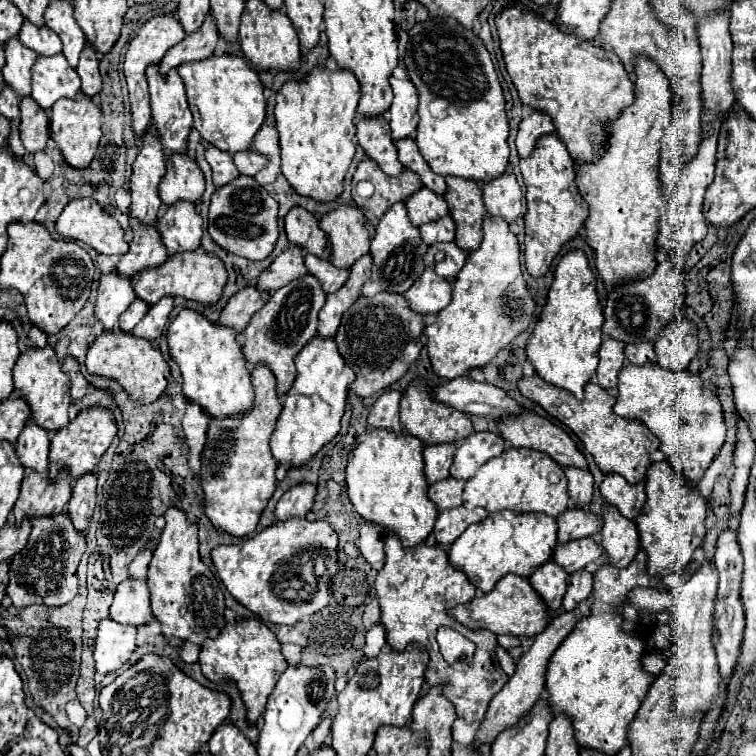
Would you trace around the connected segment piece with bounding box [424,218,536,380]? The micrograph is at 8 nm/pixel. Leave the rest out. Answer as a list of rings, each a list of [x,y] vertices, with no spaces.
[[[490,218],[482,226],[484,238],[480,248],[470,252],[466,258],[464,268],[456,276],[452,284],[452,302],[448,308],[440,310],[436,322],[424,328],[426,334],[426,348],[432,370],[446,380],[454,380],[458,376],[466,376],[472,368],[484,368],[506,344],[510,344],[522,330],[526,330],[532,322],[534,314],[534,300],[524,284],[522,268],[520,268],[520,248],[516,236],[510,232],[508,224],[502,218]]]

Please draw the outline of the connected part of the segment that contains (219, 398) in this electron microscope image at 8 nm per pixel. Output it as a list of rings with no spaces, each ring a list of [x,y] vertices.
[[[182,310],[168,326],[168,348],[182,372],[182,392],[188,402],[204,408],[210,418],[248,414],[254,402],[254,390],[234,330],[212,324],[192,310]]]

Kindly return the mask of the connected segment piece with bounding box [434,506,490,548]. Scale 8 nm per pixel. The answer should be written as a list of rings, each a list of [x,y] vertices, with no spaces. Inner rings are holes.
[[[450,508],[450,510],[442,510],[438,514],[438,520],[434,524],[434,536],[436,536],[436,544],[446,548],[450,546],[468,526],[478,524],[482,520],[486,520],[490,514],[486,510],[464,510],[460,508]]]

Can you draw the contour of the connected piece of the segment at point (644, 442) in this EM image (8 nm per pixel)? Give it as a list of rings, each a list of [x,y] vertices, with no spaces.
[[[538,376],[522,378],[518,382],[518,390],[524,398],[540,404],[550,416],[558,418],[562,424],[566,424],[584,444],[586,452],[592,454],[594,462],[604,474],[620,474],[628,480],[628,484],[638,484],[646,478],[646,470],[650,466],[650,454],[658,450],[658,438],[650,434],[648,428],[644,428],[640,422],[628,422],[624,418],[618,418],[612,410],[616,398],[604,392],[598,384],[586,386],[586,398],[576,400],[568,390],[550,386]]]

